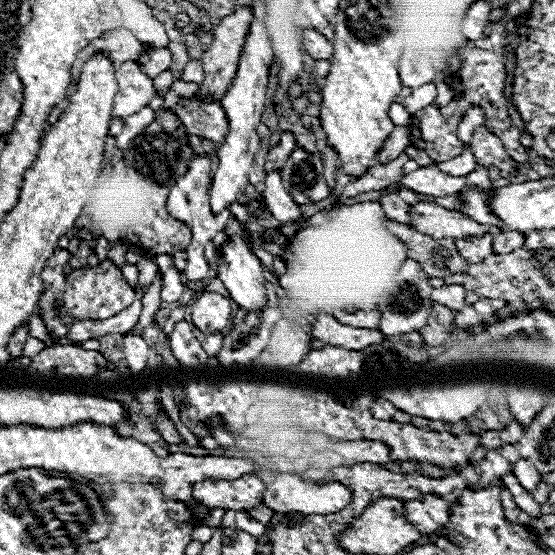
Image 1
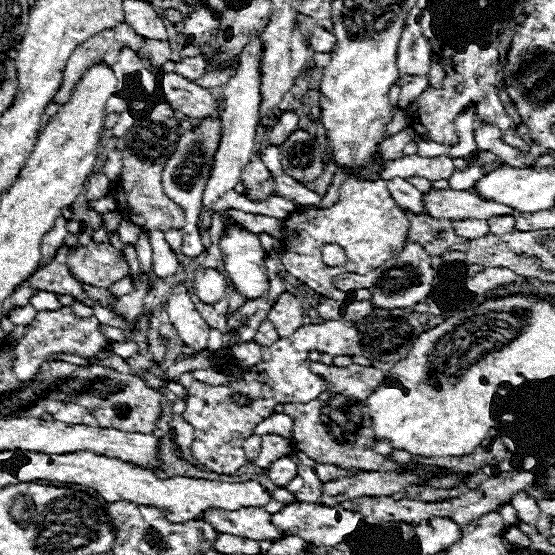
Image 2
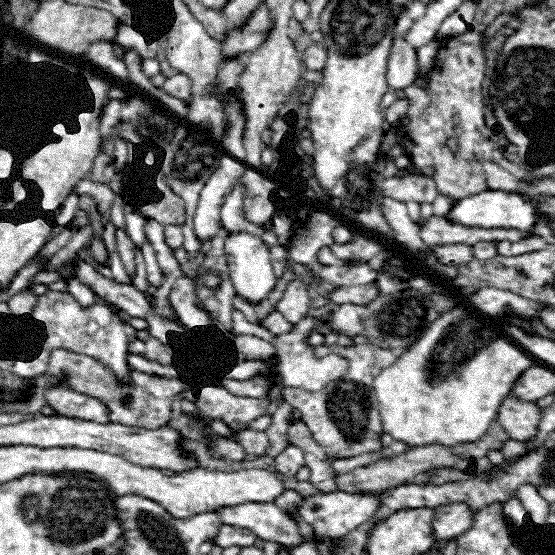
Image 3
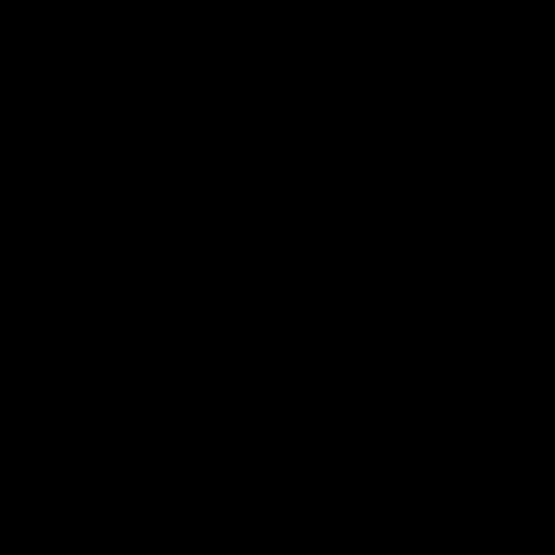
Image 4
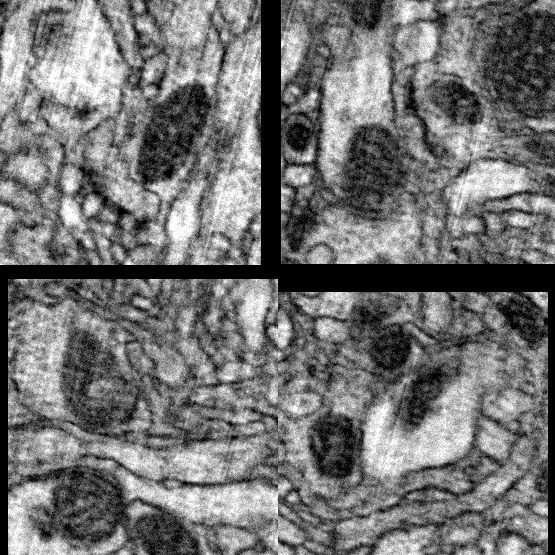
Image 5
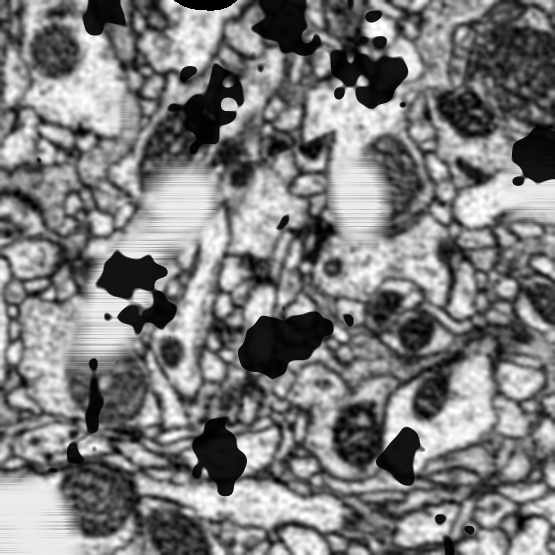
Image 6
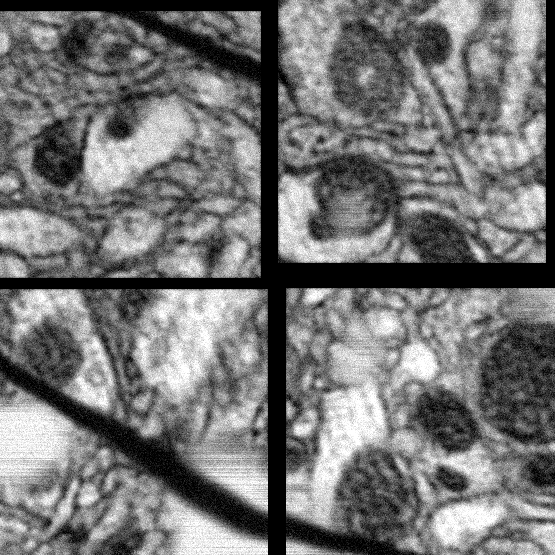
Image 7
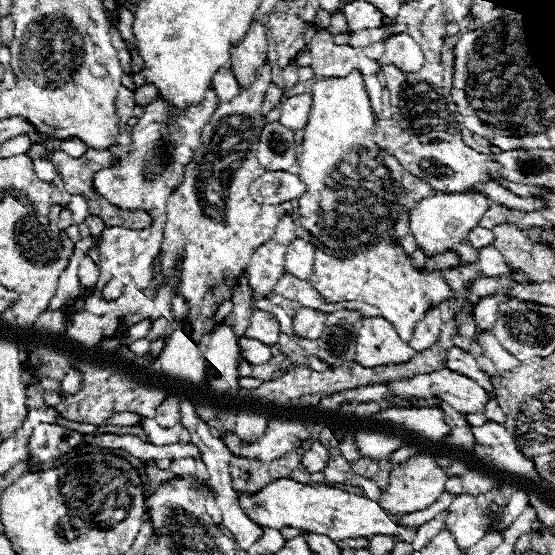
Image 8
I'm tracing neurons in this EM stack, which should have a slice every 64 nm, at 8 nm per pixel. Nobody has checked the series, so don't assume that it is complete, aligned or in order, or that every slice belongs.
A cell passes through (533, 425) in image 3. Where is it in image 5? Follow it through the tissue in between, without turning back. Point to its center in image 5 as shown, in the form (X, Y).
(494, 440)

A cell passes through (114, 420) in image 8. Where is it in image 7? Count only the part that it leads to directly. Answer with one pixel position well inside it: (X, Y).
(383, 126)

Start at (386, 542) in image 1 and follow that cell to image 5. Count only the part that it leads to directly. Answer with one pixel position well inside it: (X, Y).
(403, 549)

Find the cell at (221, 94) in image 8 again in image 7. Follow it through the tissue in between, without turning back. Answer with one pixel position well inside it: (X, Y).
(223, 386)

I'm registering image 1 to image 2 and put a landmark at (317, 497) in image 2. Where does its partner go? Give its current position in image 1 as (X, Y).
(316, 467)

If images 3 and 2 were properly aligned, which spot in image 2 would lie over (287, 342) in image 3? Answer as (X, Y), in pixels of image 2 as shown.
(279, 355)

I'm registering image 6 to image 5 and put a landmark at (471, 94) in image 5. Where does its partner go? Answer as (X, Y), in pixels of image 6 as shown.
(483, 104)

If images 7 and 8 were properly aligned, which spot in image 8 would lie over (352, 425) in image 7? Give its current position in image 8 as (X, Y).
(338, 116)

